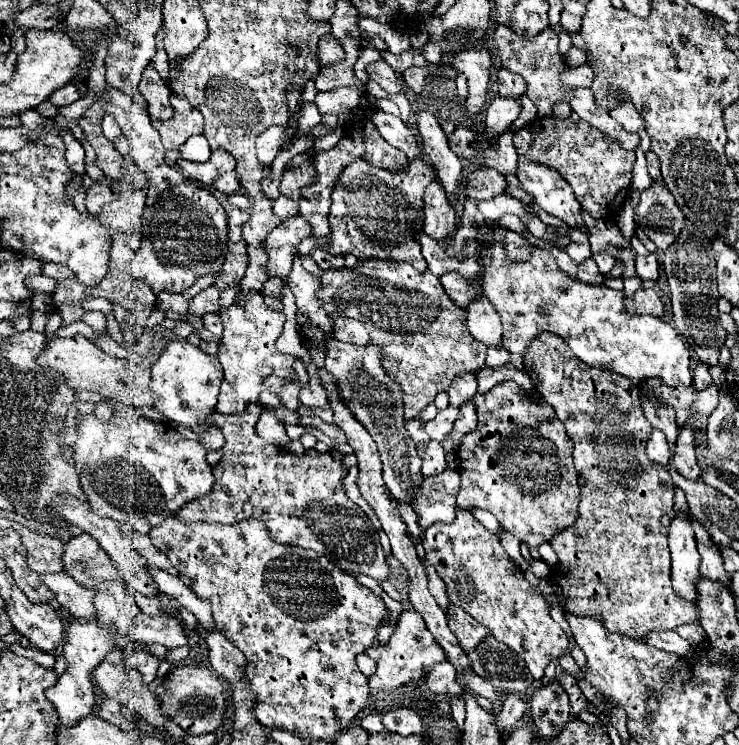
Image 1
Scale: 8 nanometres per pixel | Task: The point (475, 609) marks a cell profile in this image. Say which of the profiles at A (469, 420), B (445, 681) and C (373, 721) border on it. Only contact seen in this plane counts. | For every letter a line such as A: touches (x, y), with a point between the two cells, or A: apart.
A: apart
B: apart
C: apart

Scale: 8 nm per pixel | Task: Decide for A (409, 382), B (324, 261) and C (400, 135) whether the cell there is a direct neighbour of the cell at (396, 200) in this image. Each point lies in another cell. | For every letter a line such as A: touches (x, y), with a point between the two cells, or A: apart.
A: touches (408, 263)
B: touches (332, 252)
C: touches (416, 158)

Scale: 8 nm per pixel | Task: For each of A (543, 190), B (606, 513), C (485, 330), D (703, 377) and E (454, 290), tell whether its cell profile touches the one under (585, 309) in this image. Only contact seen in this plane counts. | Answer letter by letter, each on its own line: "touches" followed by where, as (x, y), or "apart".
A: apart
B: touches (579, 358)
C: touches (497, 314)
D: touches (691, 377)
E: touches (481, 285)

